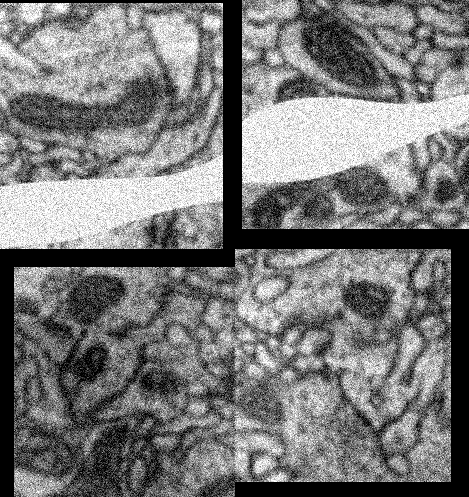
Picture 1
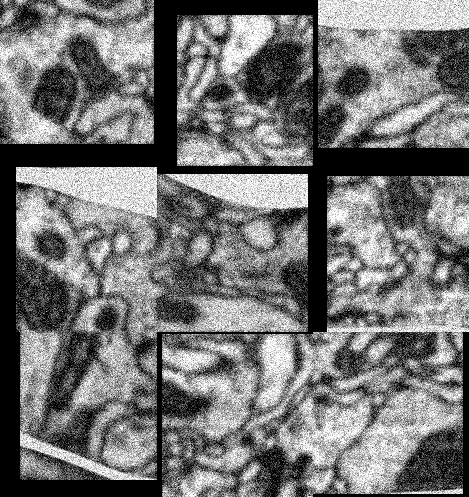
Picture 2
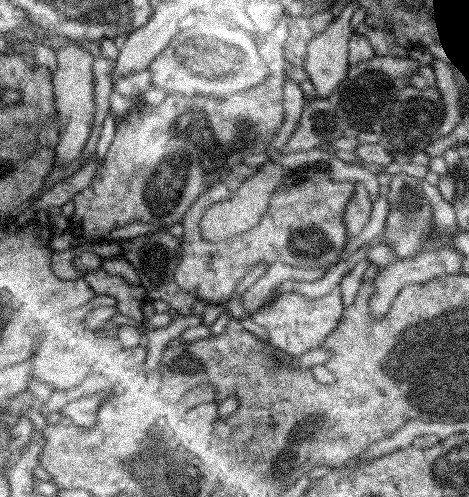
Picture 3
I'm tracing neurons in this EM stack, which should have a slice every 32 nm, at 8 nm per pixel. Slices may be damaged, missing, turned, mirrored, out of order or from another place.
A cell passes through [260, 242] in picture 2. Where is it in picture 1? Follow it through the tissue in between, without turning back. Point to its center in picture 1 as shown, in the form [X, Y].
[170, 444]

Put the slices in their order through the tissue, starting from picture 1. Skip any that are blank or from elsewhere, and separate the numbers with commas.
1, 3, 2

